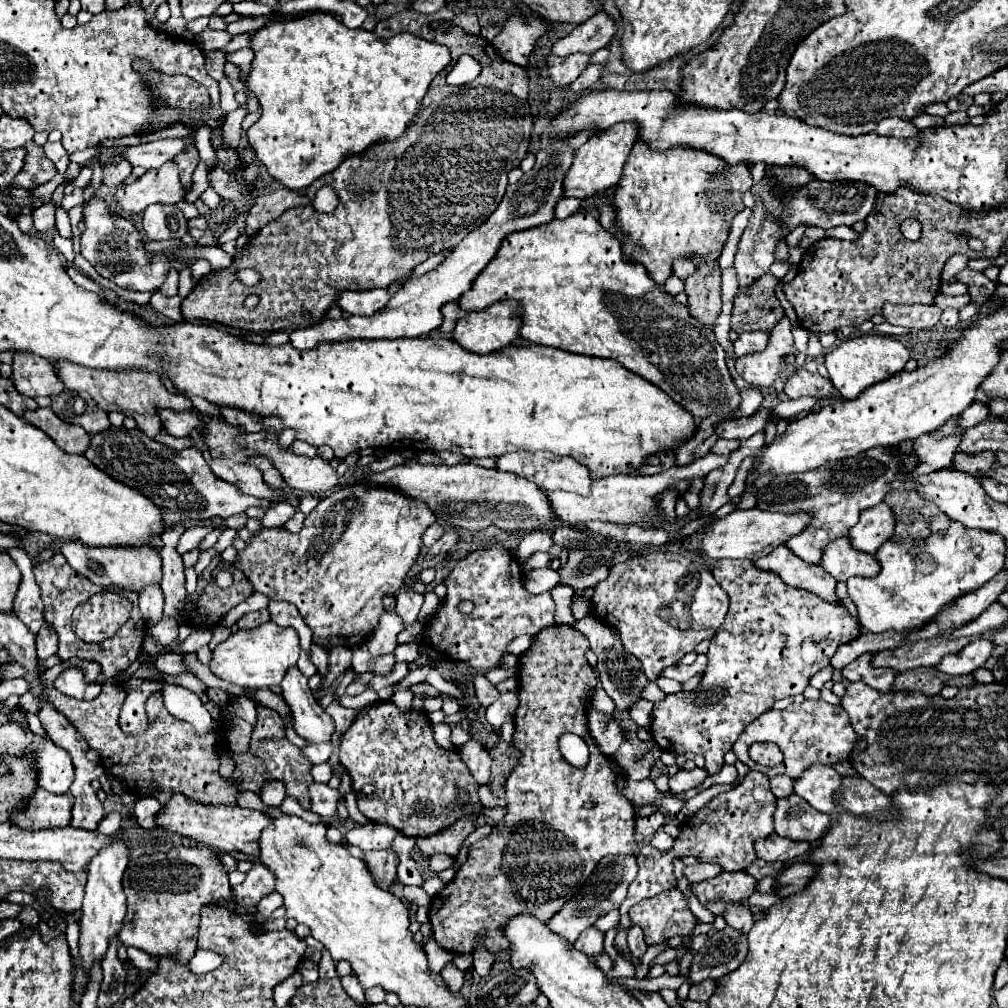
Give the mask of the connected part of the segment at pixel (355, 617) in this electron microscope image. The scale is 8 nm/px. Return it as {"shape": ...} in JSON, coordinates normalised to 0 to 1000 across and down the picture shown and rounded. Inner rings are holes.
{"shape":[[[349,479],[349,483],[339,483],[333,485],[331,489],[327,489],[323,495],[317,495],[317,499],[312,503],[312,507],[304,513],[302,523],[296,531],[288,531],[288,527],[284,527],[282,523],[270,523],[270,525],[260,525],[256,531],[248,529],[244,523],[240,523],[236,527],[236,533],[244,539],[244,543],[240,547],[236,547],[236,553],[232,557],[232,563],[238,564],[252,580],[252,584],[260,590],[264,590],[268,596],[286,596],[292,598],[298,606],[298,610],[302,612],[304,620],[310,624],[310,632],[312,638],[315,638],[317,642],[321,642],[323,646],[333,642],[333,640],[343,640],[343,642],[353,642],[359,640],[363,636],[363,632],[367,630],[367,626],[375,620],[377,610],[381,608],[379,602],[379,592],[383,588],[395,588],[395,584],[401,580],[403,570],[407,568],[409,561],[415,557],[417,553],[417,545],[419,545],[419,529],[433,519],[433,509],[427,503],[421,503],[421,499],[413,499],[413,495],[405,495],[405,491],[397,491],[397,487],[389,487],[389,483],[357,483],[357,479]]]}

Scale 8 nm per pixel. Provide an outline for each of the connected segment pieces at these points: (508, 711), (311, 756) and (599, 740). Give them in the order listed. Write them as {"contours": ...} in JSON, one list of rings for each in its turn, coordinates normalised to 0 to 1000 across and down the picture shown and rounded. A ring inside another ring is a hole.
{"contours":[[[[512,684],[498,686],[494,693],[482,703],[482,715],[494,725],[504,713],[510,711],[512,701],[514,701],[514,686]]],[[[323,737],[323,739],[302,739],[302,741],[298,741],[298,745],[310,757],[323,757],[327,747],[329,747],[329,737]]],[[[585,703],[585,727],[589,737],[597,747],[611,747],[613,739],[619,735],[615,729],[615,717],[609,715],[605,709],[599,709],[591,703]]]]}

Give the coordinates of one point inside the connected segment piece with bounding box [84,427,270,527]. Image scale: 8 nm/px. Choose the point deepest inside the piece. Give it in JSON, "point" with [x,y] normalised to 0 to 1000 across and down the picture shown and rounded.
{"point":[179,478]}

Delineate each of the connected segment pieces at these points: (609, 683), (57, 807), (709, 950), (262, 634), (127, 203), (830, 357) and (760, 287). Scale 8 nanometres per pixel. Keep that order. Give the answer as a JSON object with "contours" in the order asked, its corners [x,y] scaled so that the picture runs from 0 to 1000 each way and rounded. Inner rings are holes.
{"contours":[[[[589,610],[575,614],[569,622],[577,630],[581,630],[581,634],[585,636],[585,644],[593,652],[591,666],[593,666],[593,672],[595,672],[595,678],[597,678],[599,686],[603,686],[603,689],[607,691],[607,695],[611,697],[613,703],[625,705],[637,693],[635,688],[645,678],[645,674],[639,670],[639,664],[635,662],[635,654],[631,654],[629,650],[623,650],[623,646],[619,646],[619,640],[613,634],[613,626],[609,626],[601,618],[595,618],[595,614],[591,614]]],[[[44,783],[34,785],[34,789],[18,799],[10,814],[20,822],[56,822],[67,820],[71,805],[71,789],[52,789]]],[[[718,920],[702,926],[698,939],[690,945],[685,957],[685,973],[694,975],[698,971],[714,971],[720,965],[732,961],[742,945],[742,932],[738,926]]],[[[266,616],[254,624],[238,624],[236,628],[230,628],[222,638],[212,644],[208,664],[222,676],[234,678],[244,684],[258,684],[278,680],[286,662],[294,660],[296,652],[298,638],[294,626],[290,626],[290,622],[278,622]]],[[[167,160],[157,168],[145,170],[133,182],[117,186],[113,197],[123,211],[137,213],[151,201],[175,203],[183,193],[185,189],[177,178],[177,166]]],[[[853,332],[853,334],[841,336],[841,338],[833,340],[831,344],[827,344],[819,352],[817,360],[823,370],[823,378],[833,388],[833,394],[849,396],[859,384],[863,384],[871,378],[877,378],[877,376],[885,374],[887,370],[895,368],[901,356],[903,356],[901,346],[889,336],[883,336],[879,332]]],[[[764,271],[756,273],[754,277],[750,277],[750,281],[746,281],[740,289],[734,289],[728,297],[728,307],[726,307],[726,326],[730,330],[738,330],[738,328],[762,328],[766,330],[766,326],[770,324],[770,320],[778,314],[778,307],[774,303],[774,299],[770,297],[770,287],[772,277],[768,277]]]]}

